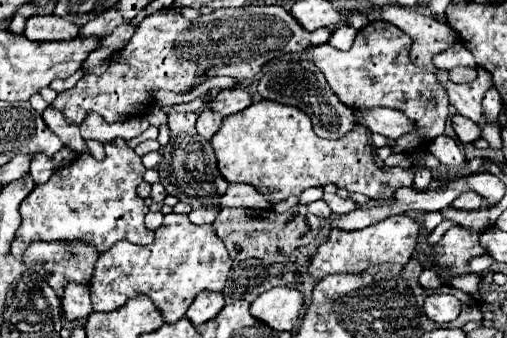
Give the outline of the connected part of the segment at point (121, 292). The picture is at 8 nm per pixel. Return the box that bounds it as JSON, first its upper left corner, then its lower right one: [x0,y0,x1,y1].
[92,214,232,322]

